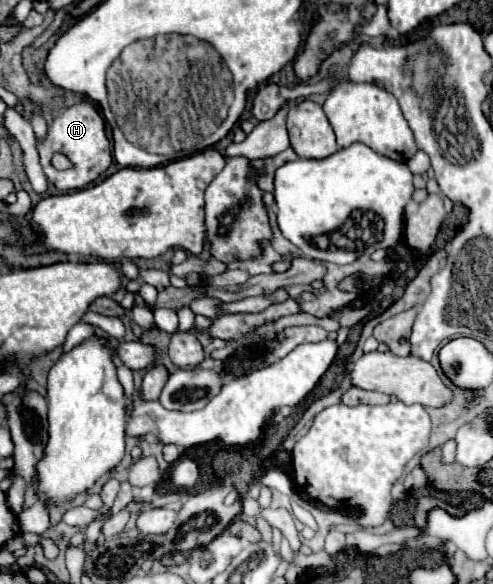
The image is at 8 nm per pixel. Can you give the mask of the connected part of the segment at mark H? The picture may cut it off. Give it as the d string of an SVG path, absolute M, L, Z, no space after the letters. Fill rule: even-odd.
M81 101L75 103L63 111L59 111L53 121L47 125L47 137L37 141L37 151L39 151L39 159L41 159L41 167L43 173L47 177L47 181L51 181L59 191L71 191L71 189L83 189L89 183L93 183L101 173L105 173L109 169L109 165L113 163L111 157L111 143L105 135L105 121L101 119L99 111L95 109L95 105L91 101ZM53 153L65 153L71 161L73 161L73 169L67 171L57 171L51 165L51 157Z

